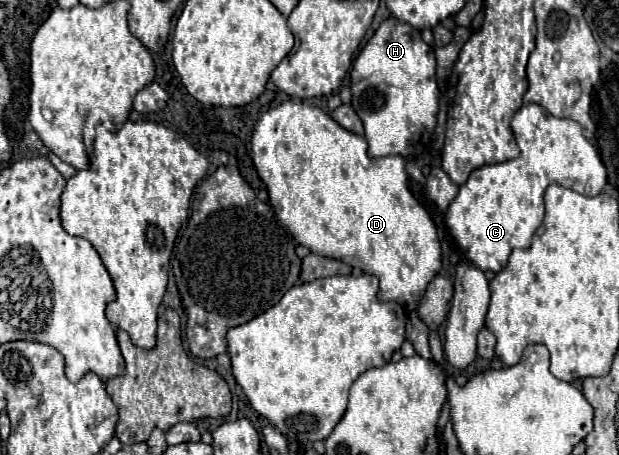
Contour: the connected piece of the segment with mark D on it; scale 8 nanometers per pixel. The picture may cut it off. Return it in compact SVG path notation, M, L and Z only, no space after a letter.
M293 100L257 118L251 134L251 152L257 174L267 186L269 204L279 222L301 246L307 246L313 254L343 260L353 268L361 268L365 274L377 276L381 280L381 300L393 300L405 304L407 310L415 310L425 286L441 268L441 244L431 216L407 186L403 156L371 158L363 136L345 130L321 108Z

